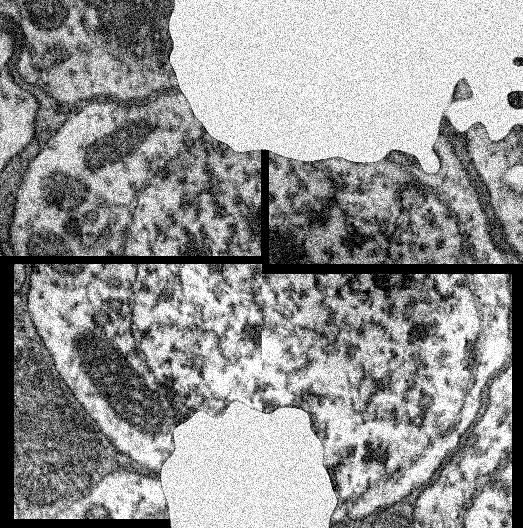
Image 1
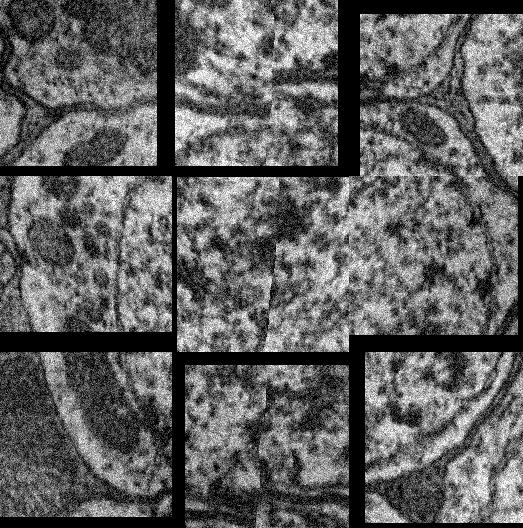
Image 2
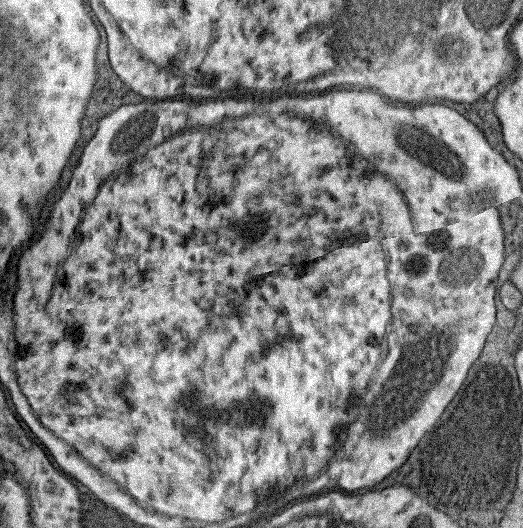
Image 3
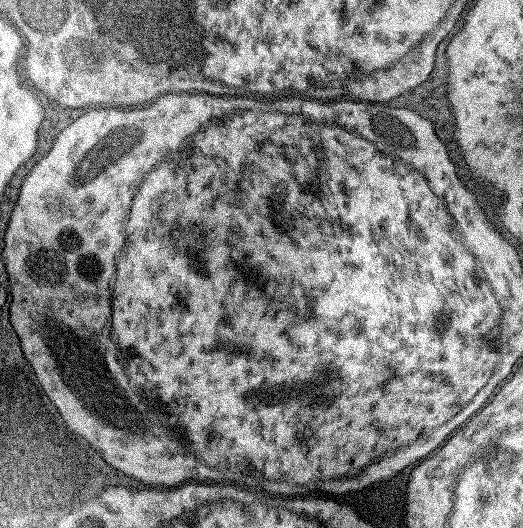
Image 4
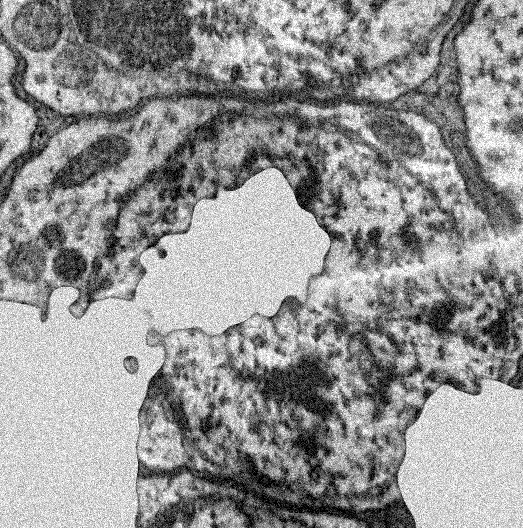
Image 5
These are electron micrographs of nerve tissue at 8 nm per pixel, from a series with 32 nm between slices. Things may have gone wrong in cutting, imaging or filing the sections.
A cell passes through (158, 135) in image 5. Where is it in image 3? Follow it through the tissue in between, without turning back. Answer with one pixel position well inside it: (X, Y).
(160, 406)

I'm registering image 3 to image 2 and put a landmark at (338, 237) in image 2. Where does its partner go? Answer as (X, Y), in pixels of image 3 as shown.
(202, 256)

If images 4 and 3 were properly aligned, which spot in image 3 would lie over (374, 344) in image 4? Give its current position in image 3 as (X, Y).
(148, 360)

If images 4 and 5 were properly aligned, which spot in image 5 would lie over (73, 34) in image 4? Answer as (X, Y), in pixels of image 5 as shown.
(66, 49)

